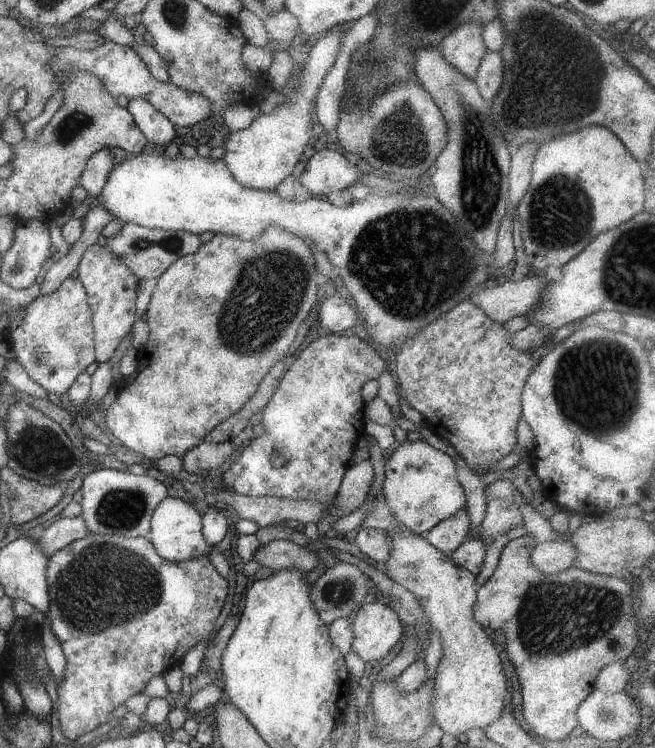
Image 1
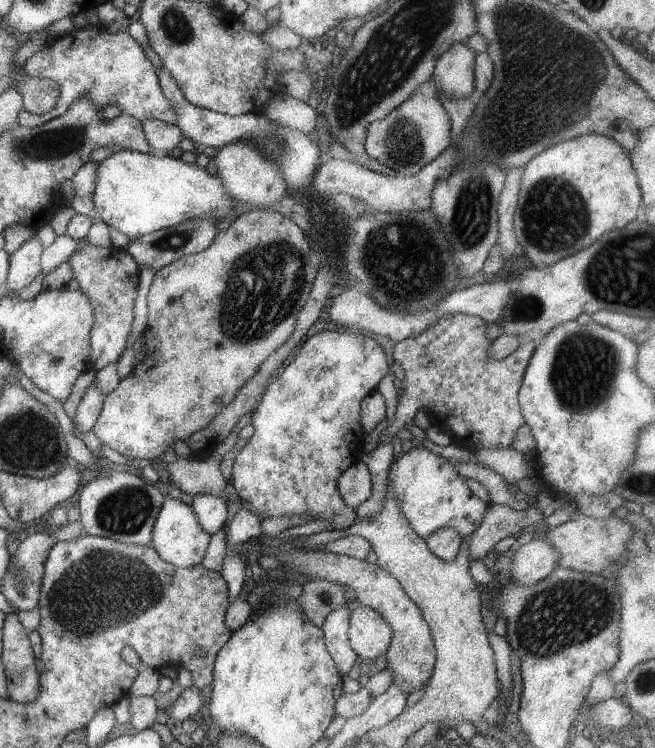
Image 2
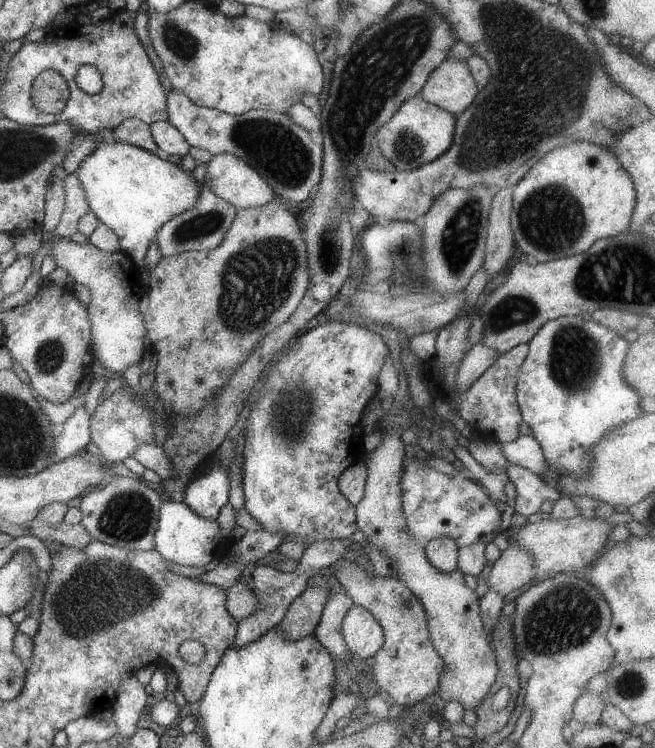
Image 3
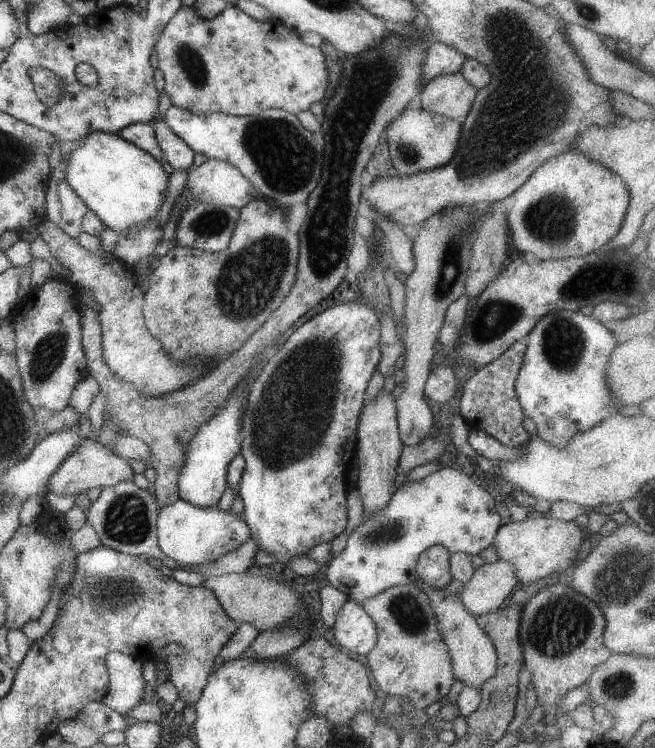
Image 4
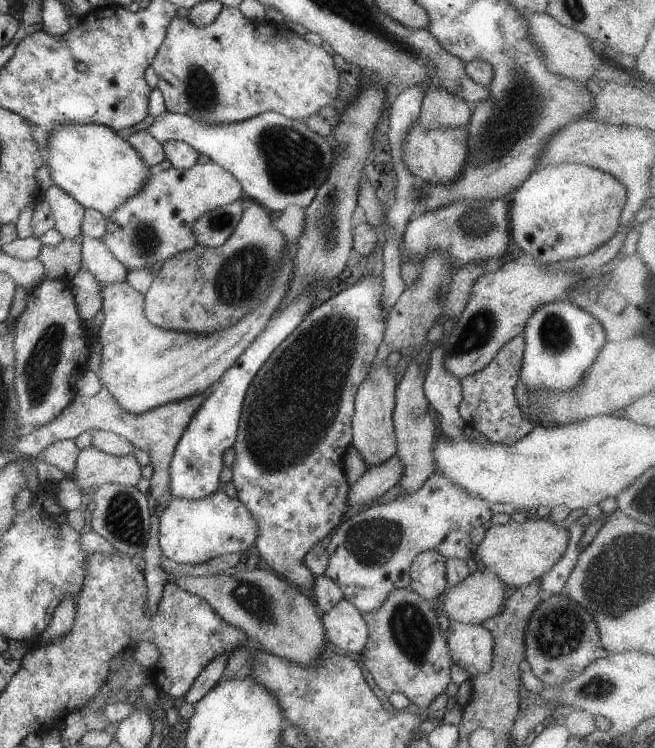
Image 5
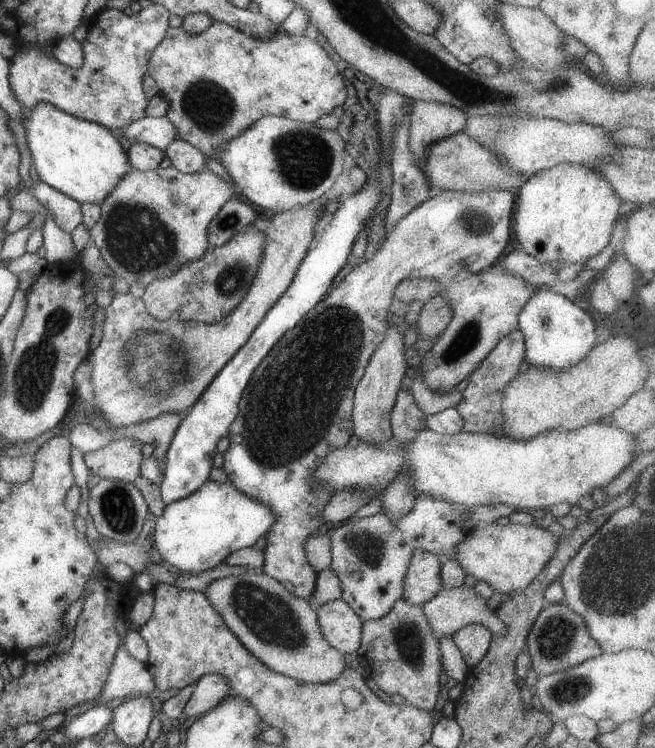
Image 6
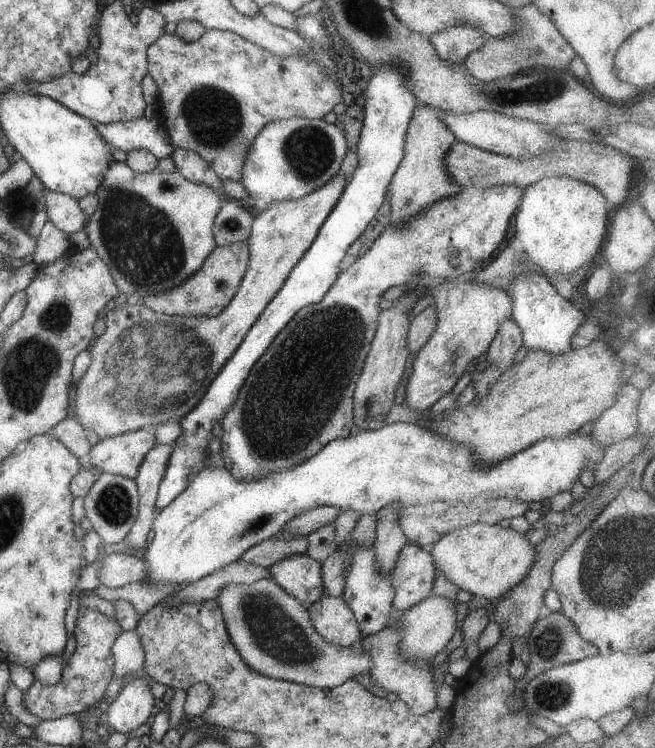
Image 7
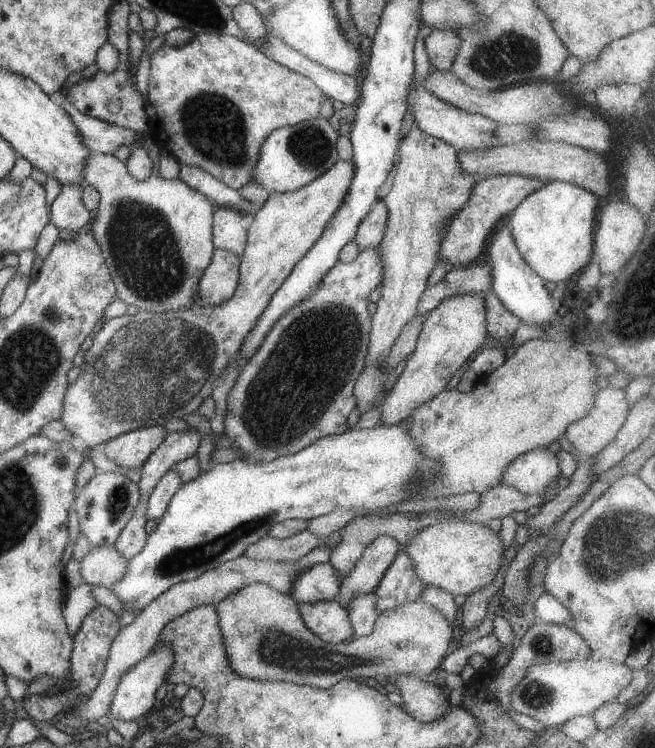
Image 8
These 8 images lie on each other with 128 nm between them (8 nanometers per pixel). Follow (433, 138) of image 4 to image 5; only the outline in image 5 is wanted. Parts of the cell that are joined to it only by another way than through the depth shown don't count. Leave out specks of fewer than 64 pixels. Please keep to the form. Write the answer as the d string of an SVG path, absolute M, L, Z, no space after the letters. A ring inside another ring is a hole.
M413 124L405 138L403 138L403 166L407 166L407 170L420 178L424 183L429 184L447 184L453 182L455 178L459 178L459 170L464 168L465 156L467 156L467 127L466 126L439 126L437 128L423 128L419 124Z

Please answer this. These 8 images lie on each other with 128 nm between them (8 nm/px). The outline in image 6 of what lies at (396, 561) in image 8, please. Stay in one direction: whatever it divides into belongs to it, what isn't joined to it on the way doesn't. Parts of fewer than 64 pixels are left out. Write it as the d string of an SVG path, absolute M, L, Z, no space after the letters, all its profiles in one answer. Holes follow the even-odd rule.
M413 550L403 577L401 598L417 605L431 600L442 589L441 565L431 550Z

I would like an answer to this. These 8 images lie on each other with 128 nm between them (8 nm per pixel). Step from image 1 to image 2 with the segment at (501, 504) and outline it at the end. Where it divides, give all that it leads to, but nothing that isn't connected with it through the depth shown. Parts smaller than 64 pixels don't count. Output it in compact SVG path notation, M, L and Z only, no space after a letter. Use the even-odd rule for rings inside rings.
M487 504L483 520L479 522L469 540L468 562L482 560L499 540L505 536L523 533L528 526L538 521L544 522L544 517L536 505L516 511L499 504Z

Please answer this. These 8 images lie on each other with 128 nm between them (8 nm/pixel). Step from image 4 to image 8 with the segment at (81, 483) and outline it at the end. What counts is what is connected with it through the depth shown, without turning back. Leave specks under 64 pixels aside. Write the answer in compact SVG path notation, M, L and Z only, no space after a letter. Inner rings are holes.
M141 426L108 440L102 454L121 468L140 468L166 434L164 426Z

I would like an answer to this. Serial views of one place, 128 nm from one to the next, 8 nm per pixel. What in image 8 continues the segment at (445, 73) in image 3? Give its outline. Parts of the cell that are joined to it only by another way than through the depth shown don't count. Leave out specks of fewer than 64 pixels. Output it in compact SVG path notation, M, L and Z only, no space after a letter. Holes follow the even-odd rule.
M415 124L399 141L397 161L392 168L395 174L391 176L389 192L381 198L387 207L386 229L377 245L379 260L383 262L383 282L377 286L377 308L371 315L368 351L352 390L359 416L373 408L378 395L382 397L385 393L383 386L389 372L379 370L383 356L393 346L399 330L415 316L417 302L436 263L443 226L471 196L475 178L463 174L456 152L450 144L425 134Z

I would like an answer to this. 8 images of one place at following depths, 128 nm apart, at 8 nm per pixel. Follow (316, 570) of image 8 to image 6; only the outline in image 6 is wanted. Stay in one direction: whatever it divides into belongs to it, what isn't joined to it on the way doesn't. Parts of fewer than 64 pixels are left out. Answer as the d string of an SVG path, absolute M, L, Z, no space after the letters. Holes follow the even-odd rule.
M494 189L479 192L473 191L470 193L442 190L439 194L433 196L433 198L428 198L425 202L421 202L421 204L418 204L413 210L409 210L399 222L395 222L395 228L391 228L389 232L384 234L385 237L383 238L383 242L381 242L381 246L379 246L379 250L377 250L369 260L359 264L359 266L355 265L347 273L347 276L344 276L341 279L341 282L339 282L335 288L328 290L307 314L303 314L303 316L299 318L299 322L297 322L293 328L287 330L287 332L279 338L279 342L276 342L275 346L269 350L267 356L263 358L263 362L259 362L259 366L253 370L251 378L247 380L247 384L241 393L241 398L239 398L239 402L237 403L237 414L228 428L229 434L226 437L228 438L229 444L225 449L225 454L222 456L222 470L225 472L228 481L235 490L239 490L241 494L253 498L255 502L261 502L263 506L267 506L267 508L275 514L275 522L269 526L267 535L265 535L265 548L262 550L263 564L261 567L263 573L279 582L289 594L299 598L310 598L314 591L317 573L309 566L309 564L307 564L307 559L304 557L304 544L311 533L313 534L316 530L320 530L326 524L323 522L323 518L321 518L321 510L325 508L325 504L329 502L329 499L333 496L333 492L331 492L327 486L321 486L321 484L311 482L311 474L313 474L313 470L323 462L323 458L325 458L331 450L343 448L352 435L351 410L353 392L359 379L363 376L365 366L367 366L367 362L369 362L369 357L373 354L375 348L379 346L381 340L383 340L383 332L385 332L388 323L388 305L391 304L391 300L393 299L393 289L405 278L434 279L445 276L445 278L456 280L462 275L478 273L487 267L494 266L495 260L499 258L499 254L501 254L509 240L511 213L513 213L513 204L515 204L515 202L517 202L516 192L510 192L506 189Z

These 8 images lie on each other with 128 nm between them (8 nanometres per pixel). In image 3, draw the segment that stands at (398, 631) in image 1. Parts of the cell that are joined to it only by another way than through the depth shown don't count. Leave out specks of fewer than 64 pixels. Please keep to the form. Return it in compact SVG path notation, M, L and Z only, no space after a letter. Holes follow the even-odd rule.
M355 604L341 621L341 636L356 661L373 656L383 644L379 623L368 610Z

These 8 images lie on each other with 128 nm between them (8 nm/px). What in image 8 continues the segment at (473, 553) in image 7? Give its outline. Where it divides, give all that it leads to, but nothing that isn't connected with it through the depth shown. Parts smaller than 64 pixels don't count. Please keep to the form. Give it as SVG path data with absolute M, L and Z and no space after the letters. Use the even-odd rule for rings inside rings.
M444 520L411 536L407 544L400 546L400 551L411 558L415 576L425 587L437 586L453 597L459 594L469 596L487 586L499 570L506 548L497 533L473 521Z

